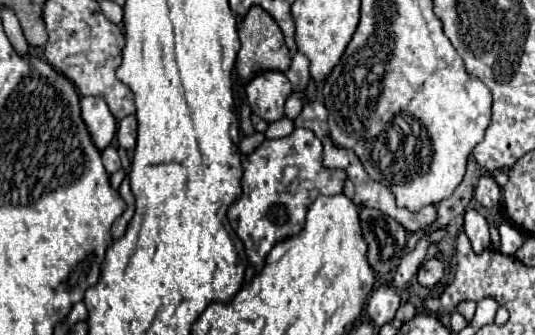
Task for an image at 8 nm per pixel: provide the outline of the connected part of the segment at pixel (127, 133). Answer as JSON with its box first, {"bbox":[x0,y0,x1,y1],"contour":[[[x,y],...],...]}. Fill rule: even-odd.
{"bbox":[118,115,136,149],"contour":[[[128,115],[124,117],[120,123],[118,123],[118,143],[120,147],[124,149],[134,149],[136,147],[136,117],[134,115]]]}

